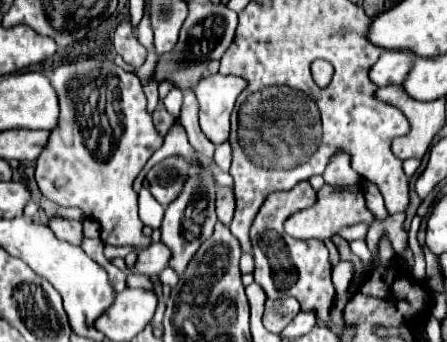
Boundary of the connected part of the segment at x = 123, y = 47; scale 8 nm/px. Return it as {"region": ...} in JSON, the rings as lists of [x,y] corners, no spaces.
{"region":[[[122,22],[118,28],[116,28],[116,34],[114,34],[114,48],[116,52],[124,58],[126,64],[130,64],[132,68],[140,68],[146,60],[146,48],[136,40],[132,28],[128,22]]]}

